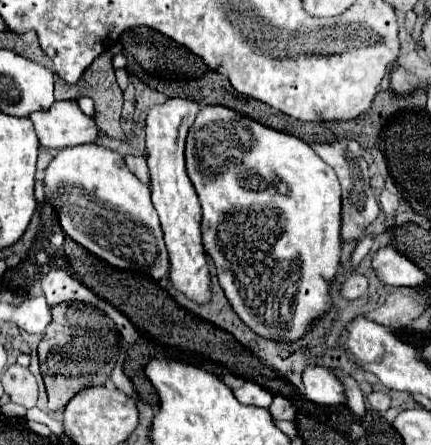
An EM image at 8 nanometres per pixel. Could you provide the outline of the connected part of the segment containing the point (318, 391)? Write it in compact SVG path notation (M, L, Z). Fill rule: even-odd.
M310 364L310 368L306 368L306 372L302 374L302 382L306 396L316 404L340 406L346 402L340 380L320 364Z

